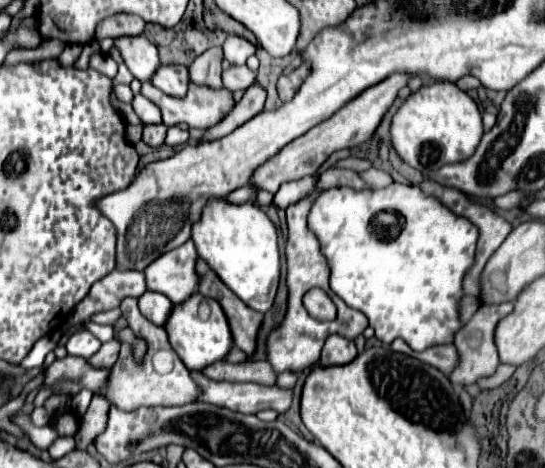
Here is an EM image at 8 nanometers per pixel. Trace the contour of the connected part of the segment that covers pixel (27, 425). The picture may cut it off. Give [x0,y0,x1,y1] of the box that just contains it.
[16,417,58,449]

